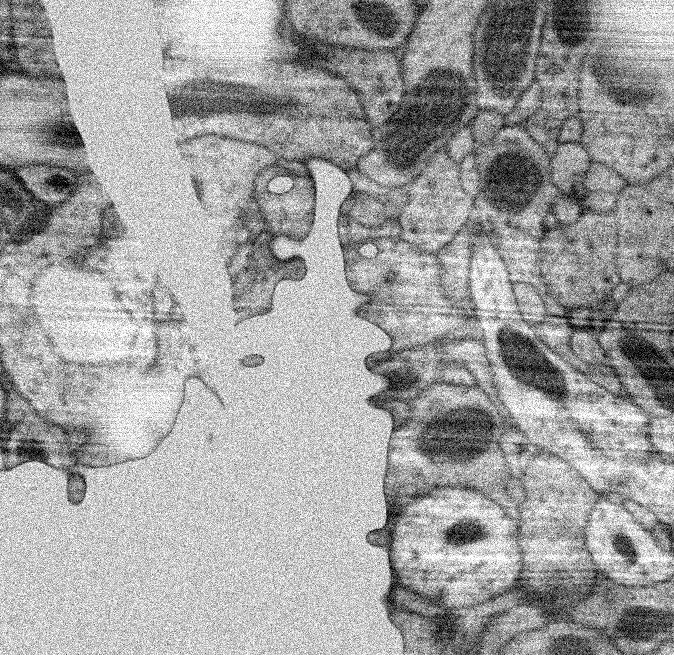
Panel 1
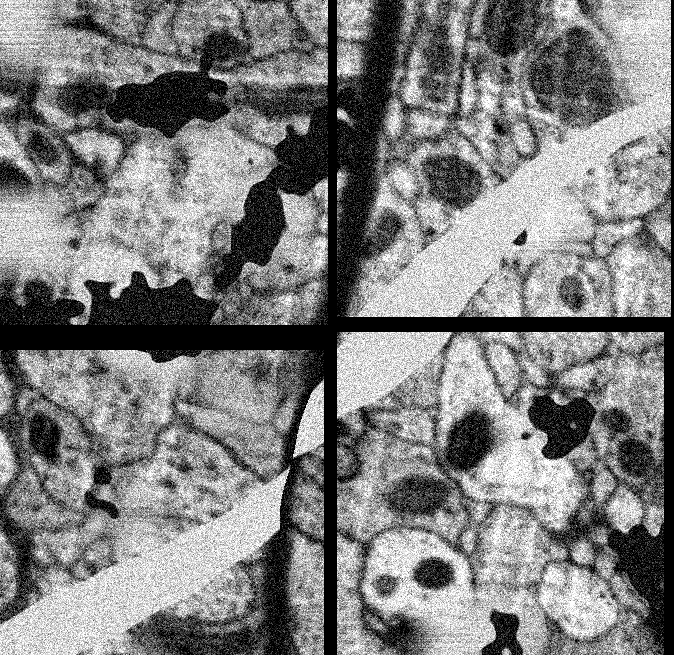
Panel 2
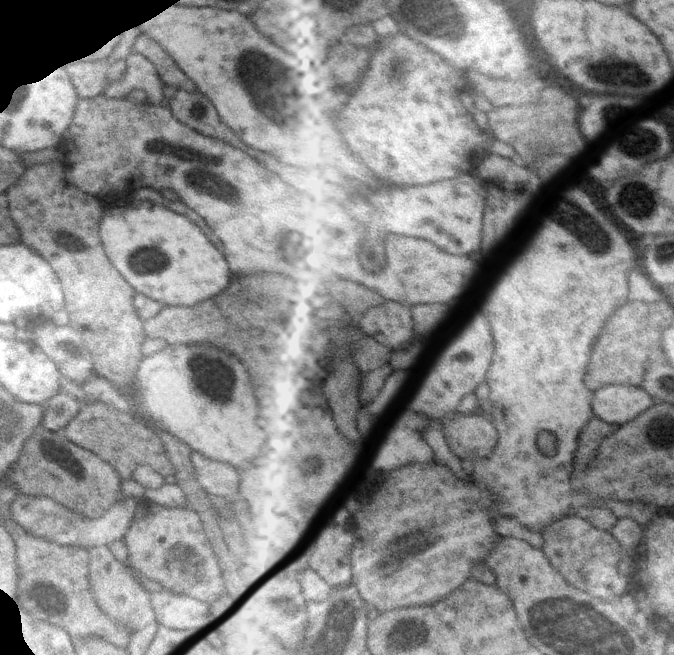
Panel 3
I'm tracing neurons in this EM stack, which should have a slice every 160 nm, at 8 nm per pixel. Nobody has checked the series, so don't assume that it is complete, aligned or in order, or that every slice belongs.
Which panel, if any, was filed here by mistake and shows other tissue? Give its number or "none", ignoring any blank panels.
none

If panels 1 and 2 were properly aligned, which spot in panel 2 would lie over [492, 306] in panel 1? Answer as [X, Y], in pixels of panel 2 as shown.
[470, 374]

